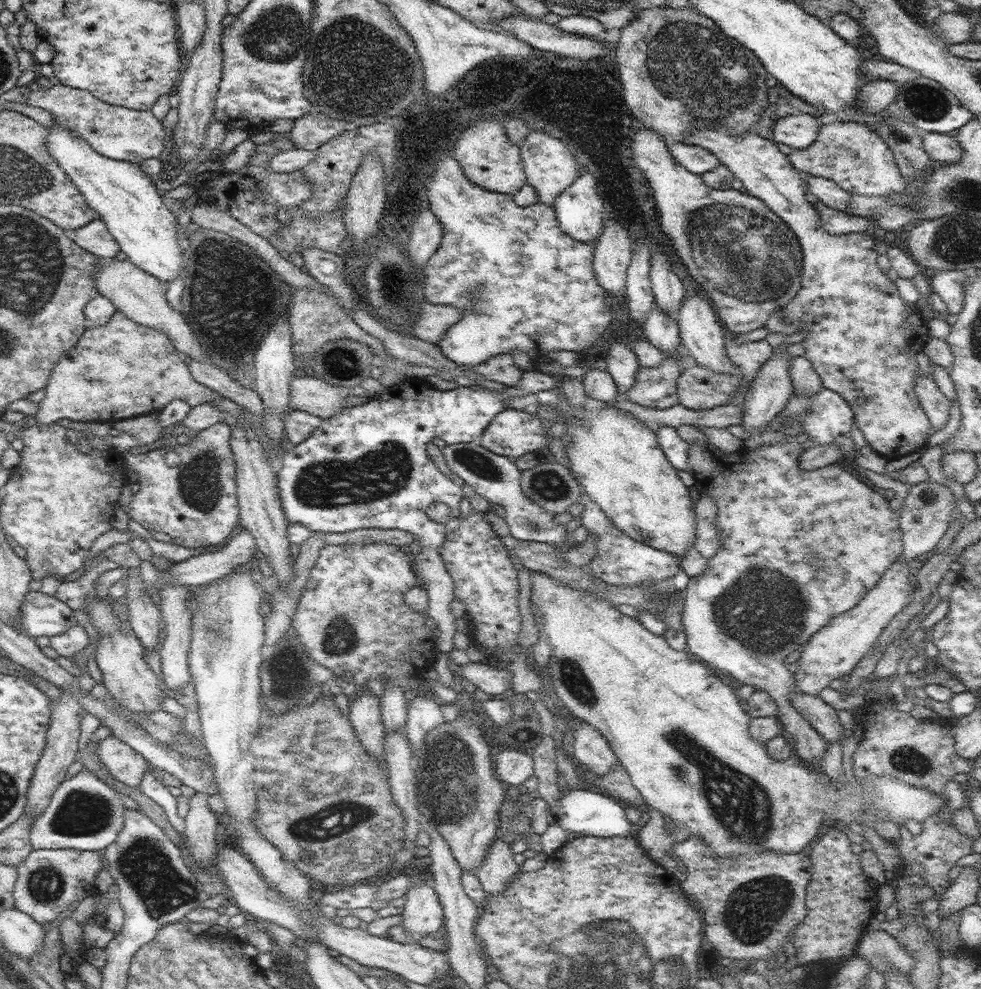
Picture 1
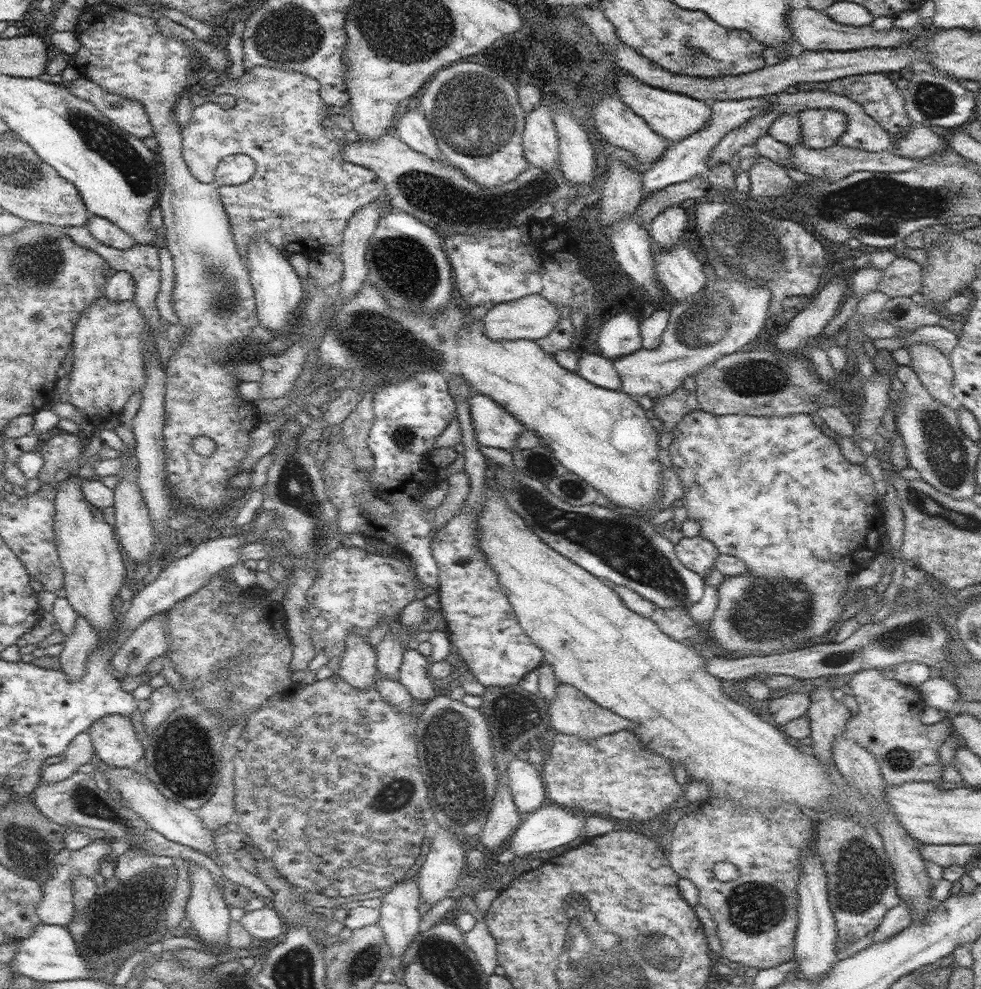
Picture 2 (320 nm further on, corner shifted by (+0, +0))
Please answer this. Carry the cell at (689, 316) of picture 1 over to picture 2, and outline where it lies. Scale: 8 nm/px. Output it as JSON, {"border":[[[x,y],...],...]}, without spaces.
{"border":[[[681,240],[668,250],[658,249],[656,244],[652,245],[656,259],[656,275],[660,284],[668,289],[669,294],[678,303],[693,297],[707,285],[705,267],[684,241]]]}

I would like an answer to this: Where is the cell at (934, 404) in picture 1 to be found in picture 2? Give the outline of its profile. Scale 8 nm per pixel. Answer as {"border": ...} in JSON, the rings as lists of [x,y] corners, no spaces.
{"border":[[[915,342],[909,347],[912,370],[916,372],[923,387],[944,406],[955,405],[952,390],[954,371],[951,362],[932,343]]]}

